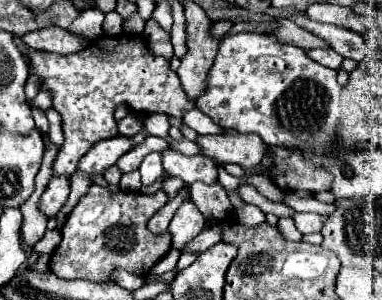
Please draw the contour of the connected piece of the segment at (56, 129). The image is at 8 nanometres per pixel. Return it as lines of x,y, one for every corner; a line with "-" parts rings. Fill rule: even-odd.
49,107
49,109
45,111
45,115
47,115
47,119
49,119
48,137
53,139
53,143
55,143
55,145
63,145
64,136
61,115
59,115
53,107

